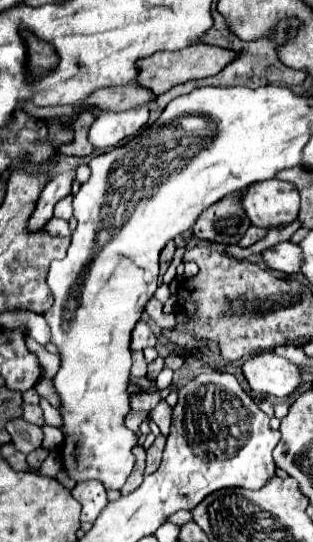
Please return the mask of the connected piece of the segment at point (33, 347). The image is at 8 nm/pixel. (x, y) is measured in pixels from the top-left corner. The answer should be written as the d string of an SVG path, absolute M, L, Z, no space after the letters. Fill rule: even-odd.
M27 336L27 346L29 346L31 352L37 354L39 362L41 362L41 368L43 368L43 376L45 376L45 378L53 378L55 372L59 370L59 356L47 352L45 348L41 348L41 346L39 346L33 338L29 338L29 336Z

